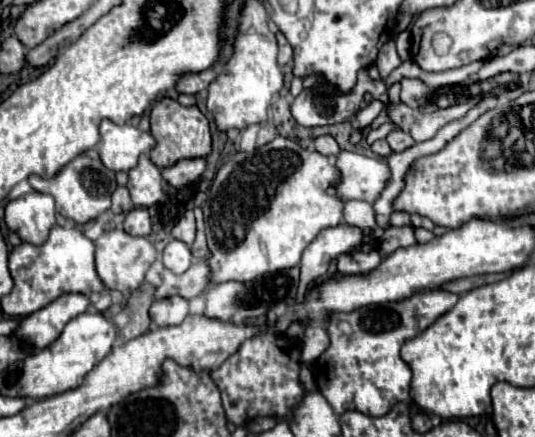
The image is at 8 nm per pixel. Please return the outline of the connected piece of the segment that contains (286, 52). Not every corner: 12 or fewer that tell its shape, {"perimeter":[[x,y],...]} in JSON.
{"perimeter":[[277,33],[279,43],[279,65],[285,65],[293,59],[293,49]]}

